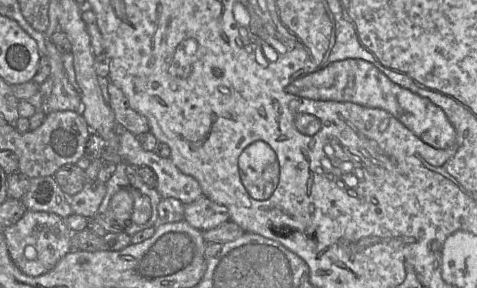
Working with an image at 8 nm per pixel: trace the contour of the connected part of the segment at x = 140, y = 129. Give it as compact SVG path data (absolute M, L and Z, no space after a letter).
M110 81L108 82L108 93L110 96L109 106L121 128L135 136L150 131L148 120L130 107L122 90Z

